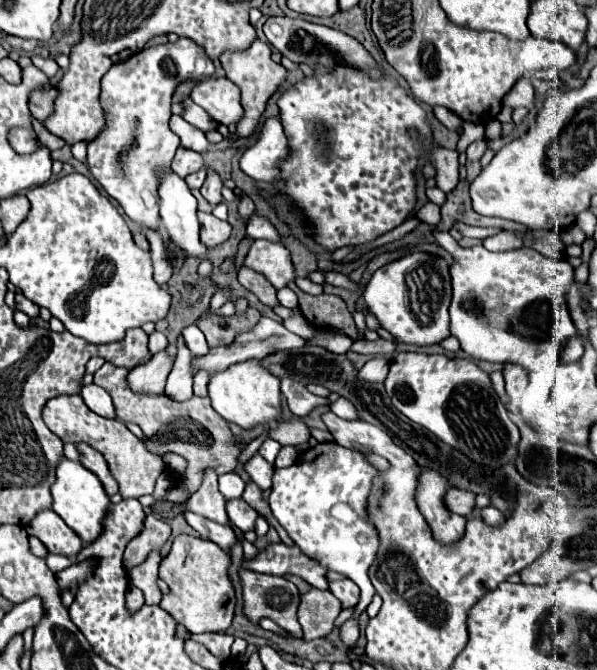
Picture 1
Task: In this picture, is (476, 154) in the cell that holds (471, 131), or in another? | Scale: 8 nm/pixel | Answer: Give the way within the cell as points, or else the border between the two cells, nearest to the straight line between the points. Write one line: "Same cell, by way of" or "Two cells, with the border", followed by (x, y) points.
Two cells, with the border (466, 152), (468, 146), (470, 146), (472, 142), (476, 142), (476, 140), (482, 140), (482, 138), (484, 138), (485, 135)

